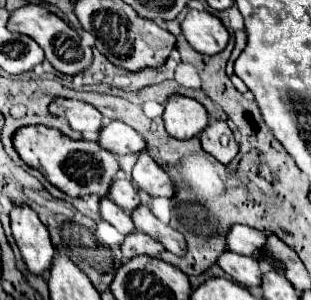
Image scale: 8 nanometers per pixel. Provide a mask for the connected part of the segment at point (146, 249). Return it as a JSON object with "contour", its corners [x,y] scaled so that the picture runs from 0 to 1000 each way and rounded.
{"contour":[[[421,773],[421,787],[402,787],[395,813],[389,813],[389,847],[402,860],[421,860],[421,853],[441,853],[441,847],[473,847],[473,853],[492,853],[492,860],[511,860],[511,840],[524,833],[524,820],[492,800],[486,787],[460,780],[460,773]]]}

